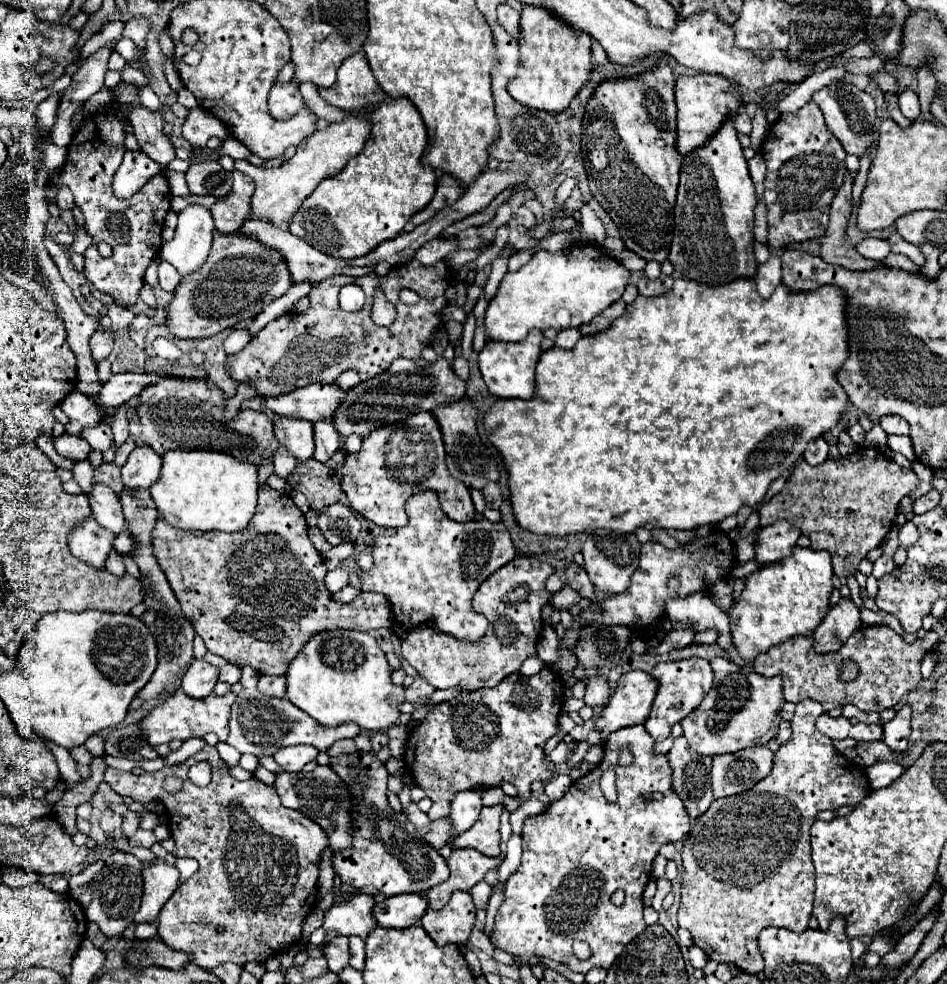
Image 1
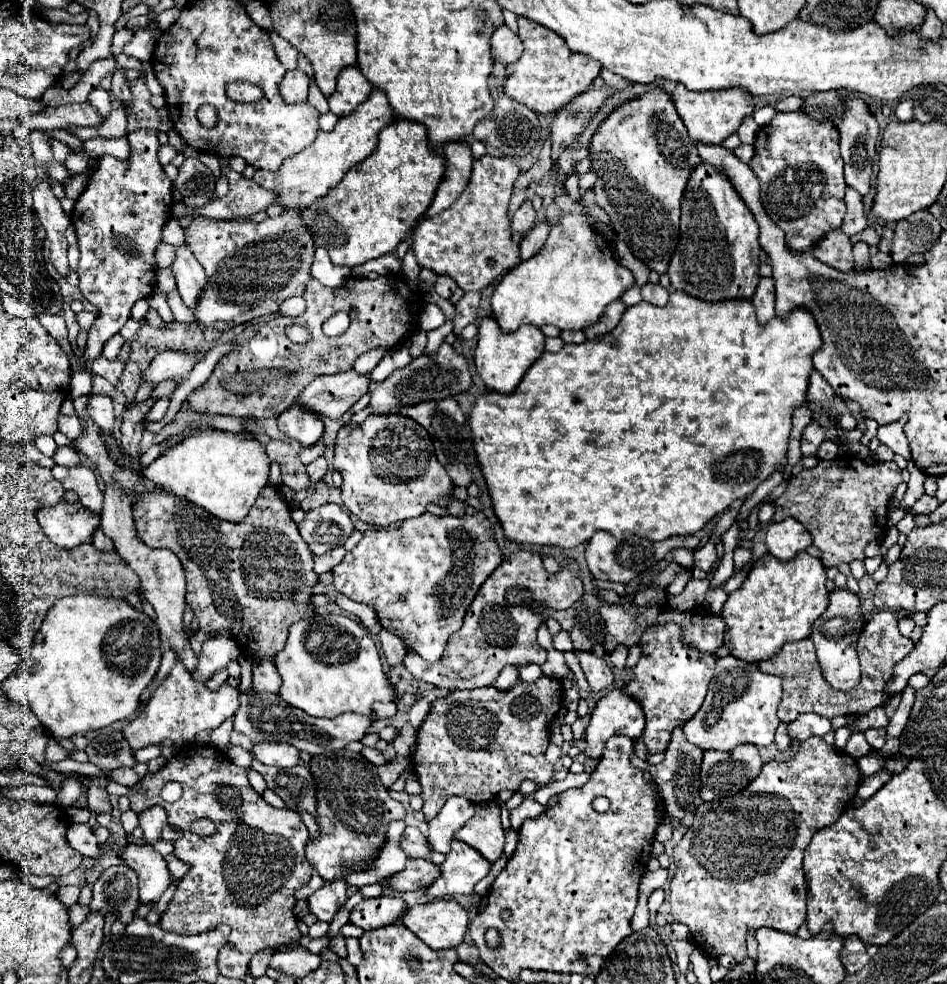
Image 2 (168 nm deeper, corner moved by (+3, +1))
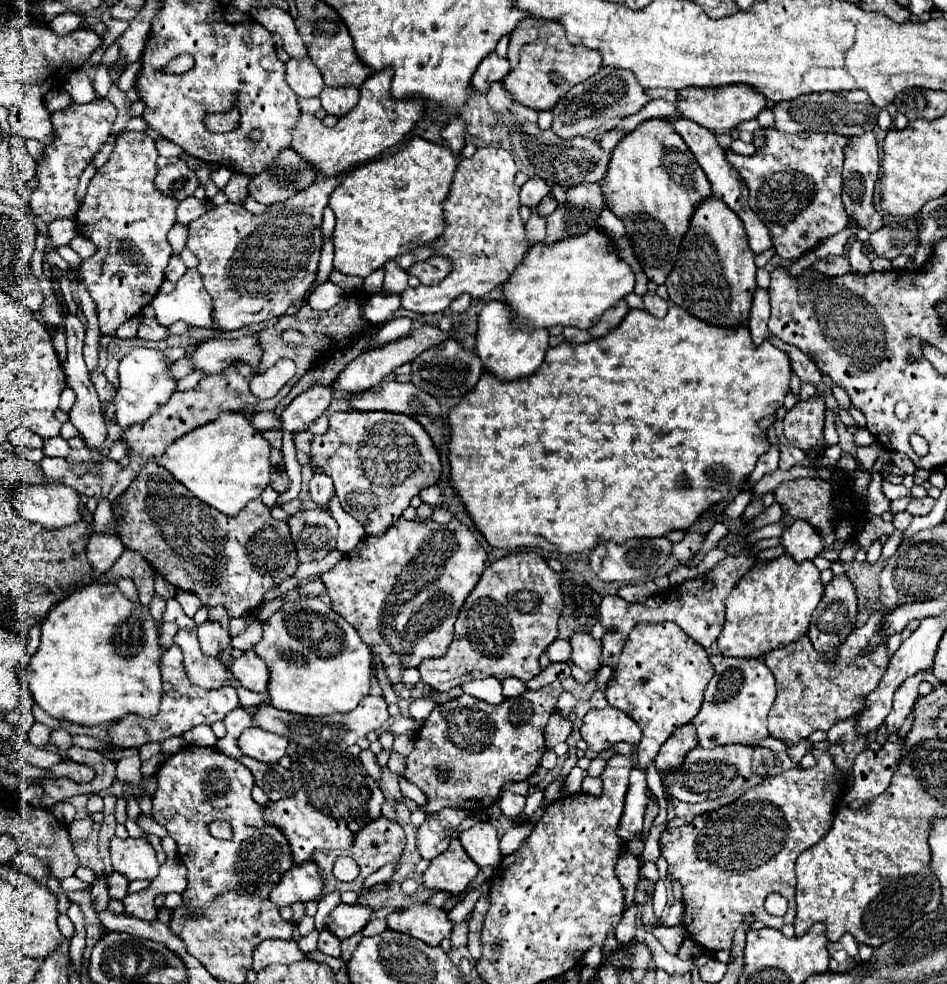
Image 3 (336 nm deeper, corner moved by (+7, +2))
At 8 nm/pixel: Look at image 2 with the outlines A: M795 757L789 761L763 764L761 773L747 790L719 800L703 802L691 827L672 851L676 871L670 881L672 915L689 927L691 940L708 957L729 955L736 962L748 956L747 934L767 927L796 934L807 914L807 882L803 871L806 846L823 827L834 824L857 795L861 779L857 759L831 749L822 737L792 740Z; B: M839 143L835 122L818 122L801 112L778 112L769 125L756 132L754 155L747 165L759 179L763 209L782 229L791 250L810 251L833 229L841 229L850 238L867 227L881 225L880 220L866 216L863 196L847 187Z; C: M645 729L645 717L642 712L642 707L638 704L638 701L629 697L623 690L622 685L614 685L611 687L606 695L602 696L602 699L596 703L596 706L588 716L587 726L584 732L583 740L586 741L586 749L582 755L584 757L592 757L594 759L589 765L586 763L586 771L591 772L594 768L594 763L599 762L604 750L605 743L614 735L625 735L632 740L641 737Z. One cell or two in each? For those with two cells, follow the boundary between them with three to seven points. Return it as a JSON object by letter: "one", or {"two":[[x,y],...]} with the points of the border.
{"A":"one","B":{"two":[[847,187],[844,192],[846,209],[840,228]]},"C":"one"}

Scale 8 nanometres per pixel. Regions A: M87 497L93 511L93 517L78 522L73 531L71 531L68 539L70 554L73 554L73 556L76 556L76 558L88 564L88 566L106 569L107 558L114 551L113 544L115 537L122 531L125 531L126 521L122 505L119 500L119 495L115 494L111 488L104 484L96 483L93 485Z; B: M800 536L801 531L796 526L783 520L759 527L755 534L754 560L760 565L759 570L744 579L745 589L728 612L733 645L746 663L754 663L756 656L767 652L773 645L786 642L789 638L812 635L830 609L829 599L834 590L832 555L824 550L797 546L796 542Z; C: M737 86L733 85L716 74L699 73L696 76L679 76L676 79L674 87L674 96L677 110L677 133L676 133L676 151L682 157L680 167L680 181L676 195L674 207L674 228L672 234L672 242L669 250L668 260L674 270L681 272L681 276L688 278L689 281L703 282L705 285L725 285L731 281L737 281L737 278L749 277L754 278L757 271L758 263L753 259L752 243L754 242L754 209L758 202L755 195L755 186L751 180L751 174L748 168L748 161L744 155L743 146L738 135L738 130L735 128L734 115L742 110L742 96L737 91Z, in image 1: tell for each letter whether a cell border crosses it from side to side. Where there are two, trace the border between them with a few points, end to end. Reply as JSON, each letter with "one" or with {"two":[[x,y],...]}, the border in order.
{"A":{"two":[[93,516],[101,525],[116,534]]},"B":{"two":[[796,545],[786,557],[760,566]]},"C":{"two":[[733,117],[728,116],[706,140],[681,156]]}}

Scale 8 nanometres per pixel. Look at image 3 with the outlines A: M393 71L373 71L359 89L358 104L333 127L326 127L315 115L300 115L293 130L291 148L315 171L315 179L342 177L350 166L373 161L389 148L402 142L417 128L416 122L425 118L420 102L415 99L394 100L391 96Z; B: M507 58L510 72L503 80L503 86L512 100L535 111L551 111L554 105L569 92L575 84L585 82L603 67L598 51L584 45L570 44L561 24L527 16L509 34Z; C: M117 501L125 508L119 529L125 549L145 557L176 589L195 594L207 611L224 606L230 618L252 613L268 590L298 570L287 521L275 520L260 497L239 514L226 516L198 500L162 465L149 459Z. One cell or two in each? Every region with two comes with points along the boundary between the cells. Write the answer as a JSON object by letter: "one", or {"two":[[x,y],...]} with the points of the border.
{"A":"one","B":"one","C":"one"}

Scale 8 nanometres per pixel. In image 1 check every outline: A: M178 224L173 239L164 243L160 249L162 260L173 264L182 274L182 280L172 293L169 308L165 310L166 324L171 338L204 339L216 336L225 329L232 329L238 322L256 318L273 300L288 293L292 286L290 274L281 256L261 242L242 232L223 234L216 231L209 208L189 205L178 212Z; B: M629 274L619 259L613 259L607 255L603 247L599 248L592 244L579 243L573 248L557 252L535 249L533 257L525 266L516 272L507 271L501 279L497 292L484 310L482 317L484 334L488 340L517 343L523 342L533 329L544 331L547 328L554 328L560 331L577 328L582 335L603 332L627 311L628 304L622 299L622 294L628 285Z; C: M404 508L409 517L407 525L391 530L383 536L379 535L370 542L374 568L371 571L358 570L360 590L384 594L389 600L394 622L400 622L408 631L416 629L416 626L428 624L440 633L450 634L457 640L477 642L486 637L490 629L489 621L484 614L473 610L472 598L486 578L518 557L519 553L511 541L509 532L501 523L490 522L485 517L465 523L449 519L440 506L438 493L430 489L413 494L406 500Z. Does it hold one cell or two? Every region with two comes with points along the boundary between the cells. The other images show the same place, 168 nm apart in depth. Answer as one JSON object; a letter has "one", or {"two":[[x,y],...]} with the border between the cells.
{"A":{"two":[[215,230],[204,262],[195,271],[182,277]]},"B":{"two":[[621,299],[617,299],[587,323],[581,324],[577,328]]},"C":"one"}

